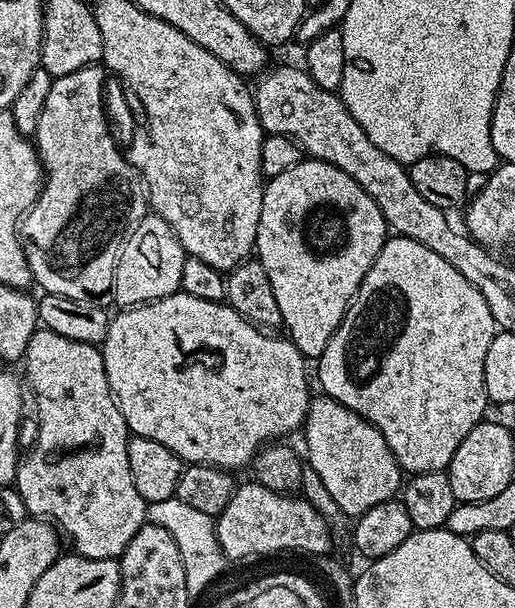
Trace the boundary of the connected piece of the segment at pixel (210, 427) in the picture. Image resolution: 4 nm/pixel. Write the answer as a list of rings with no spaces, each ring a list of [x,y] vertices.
[[[177,292],[159,298],[153,302],[145,302],[142,306],[130,306],[119,311],[120,315],[113,317],[108,324],[108,331],[102,343],[102,353],[106,364],[106,376],[112,389],[112,395],[116,398],[118,408],[126,420],[129,431],[135,437],[149,438],[158,444],[166,444],[170,452],[188,464],[201,466],[219,466],[220,469],[236,472],[239,466],[247,467],[252,462],[263,446],[275,443],[283,439],[283,434],[292,434],[304,425],[304,417],[308,411],[310,393],[308,394],[308,374],[304,371],[306,359],[298,352],[298,348],[287,336],[273,336],[265,332],[259,326],[251,326],[241,314],[234,312],[234,308],[224,302],[211,302],[210,300],[198,300],[198,296],[190,296],[183,292]]]

